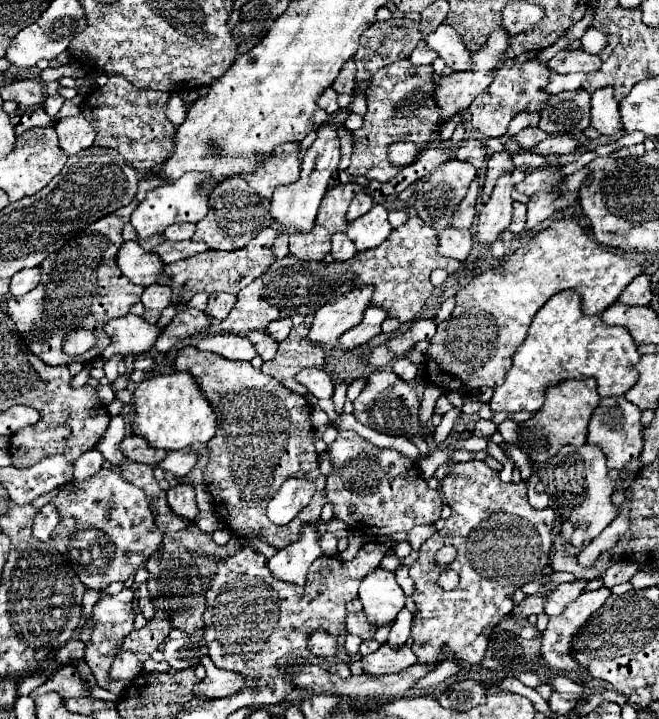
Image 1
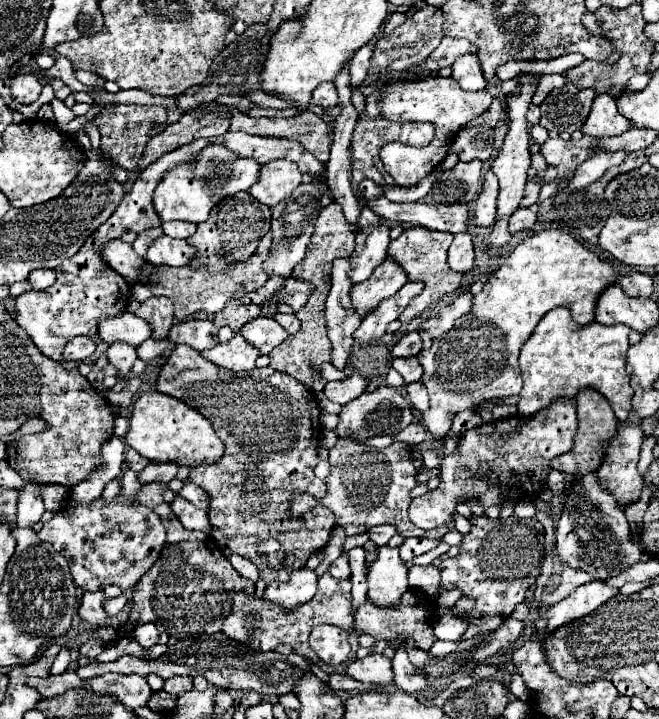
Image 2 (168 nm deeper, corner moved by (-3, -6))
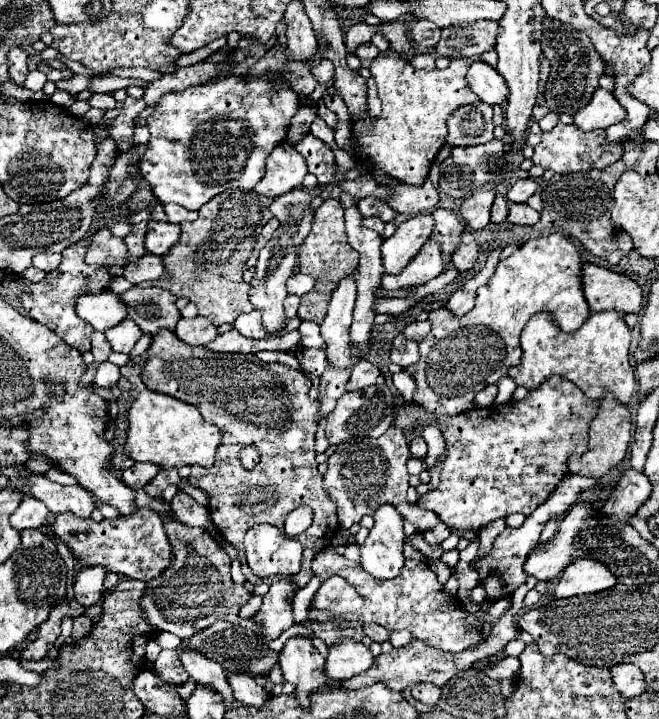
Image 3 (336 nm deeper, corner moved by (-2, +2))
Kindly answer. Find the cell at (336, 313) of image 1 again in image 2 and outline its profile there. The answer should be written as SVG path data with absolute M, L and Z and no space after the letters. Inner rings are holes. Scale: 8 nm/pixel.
M386 259L380 267L376 267L376 271L366 281L356 283L352 287L350 299L352 299L354 311L360 317L364 317L366 313L374 311L382 299L398 293L406 281L408 277L404 275L404 269L396 265L396 261Z

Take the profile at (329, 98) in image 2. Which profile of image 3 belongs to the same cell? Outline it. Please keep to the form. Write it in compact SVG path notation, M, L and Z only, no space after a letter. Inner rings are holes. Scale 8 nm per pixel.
M323 61L319 67L315 67L315 71L311 71L313 73L313 77L317 79L317 83L331 83L331 79L333 79L333 65L331 65L331 61Z

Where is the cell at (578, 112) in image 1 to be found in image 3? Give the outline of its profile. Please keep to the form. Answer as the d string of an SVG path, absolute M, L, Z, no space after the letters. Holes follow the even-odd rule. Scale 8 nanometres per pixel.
M545 17L543 21L543 55L551 61L551 75L545 85L545 101L549 111L575 115L581 107L585 107L599 85L599 77L603 75L603 61L599 53L593 49L593 43L587 35L575 31L573 27L563 27Z

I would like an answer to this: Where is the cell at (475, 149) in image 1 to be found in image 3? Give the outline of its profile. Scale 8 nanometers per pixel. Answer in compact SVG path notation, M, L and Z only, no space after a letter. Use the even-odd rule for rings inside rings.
M475 103L473 107L459 107L455 115L447 121L449 147L469 147L487 143L493 139L493 109L485 103Z

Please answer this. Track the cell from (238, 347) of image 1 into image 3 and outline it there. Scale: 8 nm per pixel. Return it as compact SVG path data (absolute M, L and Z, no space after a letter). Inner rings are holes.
M231 329L223 335L219 335L215 341L205 345L211 351L221 351L221 353L259 353L259 351L275 351L273 339L267 341L255 341L243 337L237 329Z

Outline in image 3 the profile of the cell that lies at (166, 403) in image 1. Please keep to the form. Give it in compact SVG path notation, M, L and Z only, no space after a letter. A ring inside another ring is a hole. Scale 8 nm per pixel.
M143 389L129 409L129 431L125 441L125 451L133 461L147 461L161 465L161 469L201 465L211 467L215 461L217 447L221 445L221 431L213 423L207 423L199 409L183 403L165 393L155 393Z

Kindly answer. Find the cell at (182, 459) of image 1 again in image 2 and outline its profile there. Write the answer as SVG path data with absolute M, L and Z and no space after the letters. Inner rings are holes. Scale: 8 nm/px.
M150 463L144 471L138 473L138 479L140 483L152 483L152 481L158 481L158 483L168 483L176 477L178 473L178 463Z

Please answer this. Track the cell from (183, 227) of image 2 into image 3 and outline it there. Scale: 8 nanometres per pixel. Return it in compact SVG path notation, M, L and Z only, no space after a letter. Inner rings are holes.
M169 203L165 205L165 213L167 213L167 221L169 223L175 223L175 225L181 225L185 221L195 221L197 219L197 211L187 211L175 203Z

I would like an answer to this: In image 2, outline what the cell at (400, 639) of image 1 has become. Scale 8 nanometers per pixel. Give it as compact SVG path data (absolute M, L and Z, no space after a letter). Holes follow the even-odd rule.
M398 649L394 659L394 683L406 691L406 693L422 693L426 689L430 689L428 681L418 681L420 677L414 673L414 665L408 661L408 653L404 649Z

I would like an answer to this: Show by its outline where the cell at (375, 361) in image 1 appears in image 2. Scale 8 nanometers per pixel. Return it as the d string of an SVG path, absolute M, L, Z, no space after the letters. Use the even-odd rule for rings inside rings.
M416 331L404 335L392 349L394 357L410 357L410 355L418 355L422 351L422 339Z

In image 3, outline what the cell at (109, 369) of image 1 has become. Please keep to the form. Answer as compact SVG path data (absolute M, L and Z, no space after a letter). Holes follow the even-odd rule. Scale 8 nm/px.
M127 317L123 323L119 323L119 327L113 327L111 331L105 331L105 337L111 343L113 351L117 351L117 353L131 353L131 349L137 343L137 339L141 337L141 331L133 323L133 319Z

